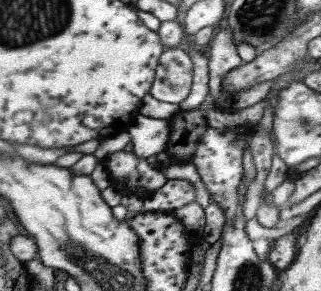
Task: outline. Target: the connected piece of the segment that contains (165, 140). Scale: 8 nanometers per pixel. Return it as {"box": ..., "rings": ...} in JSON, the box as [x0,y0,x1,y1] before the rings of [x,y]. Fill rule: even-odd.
{"box":[128,115,172,159],"rings":[[[139,115],[128,131],[131,134],[131,151],[142,159],[150,159],[166,152],[172,136],[172,120]]]}

